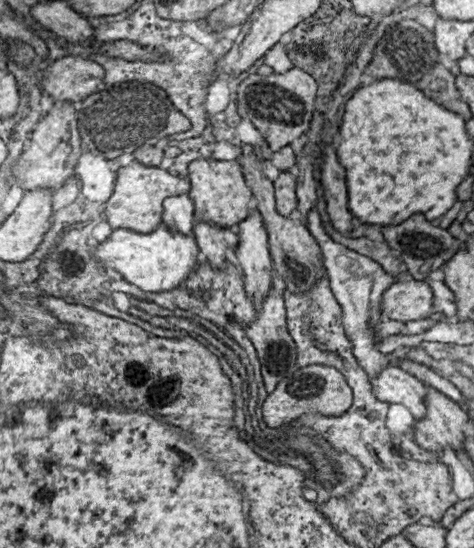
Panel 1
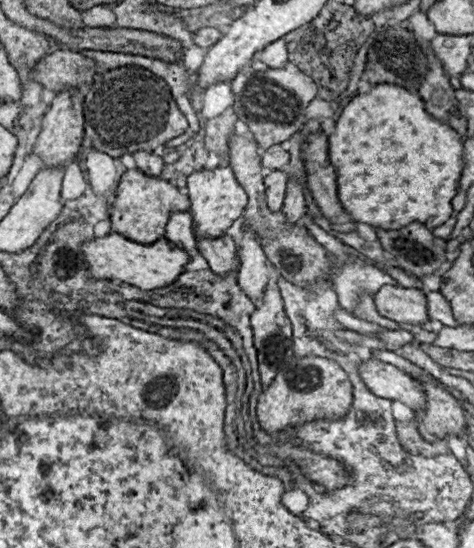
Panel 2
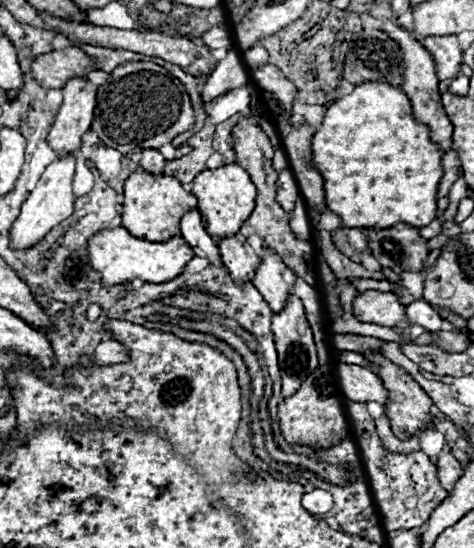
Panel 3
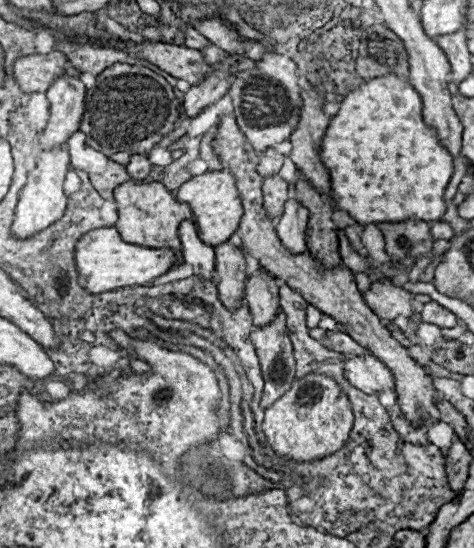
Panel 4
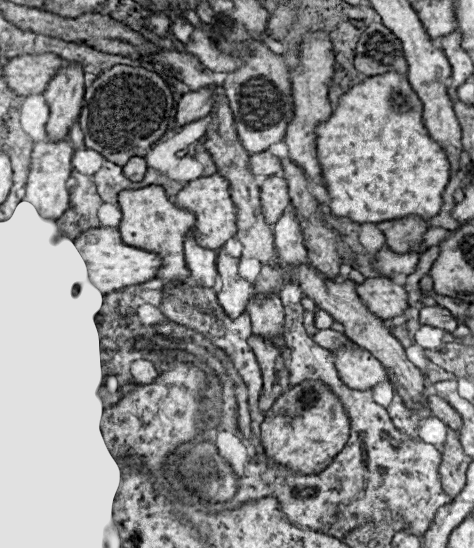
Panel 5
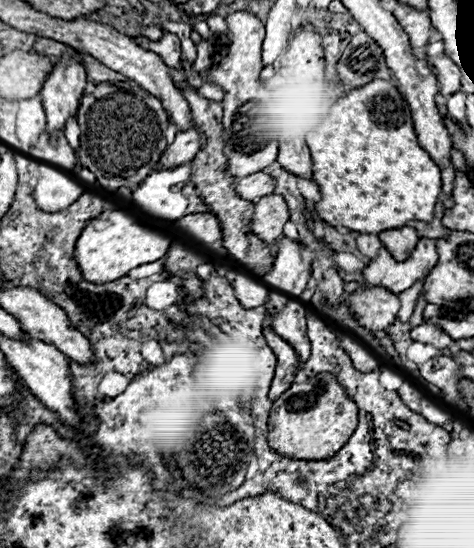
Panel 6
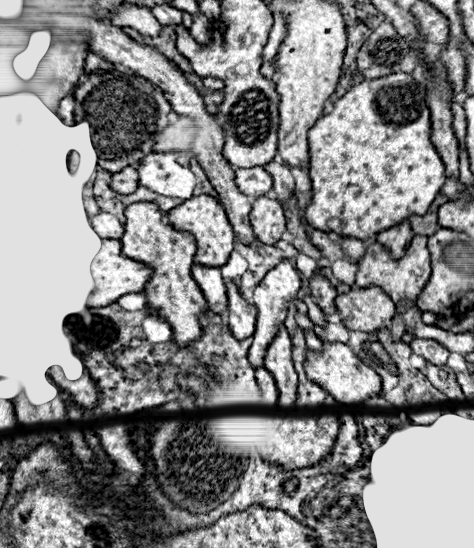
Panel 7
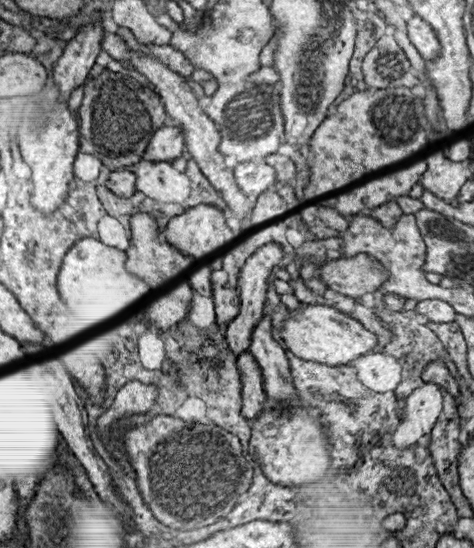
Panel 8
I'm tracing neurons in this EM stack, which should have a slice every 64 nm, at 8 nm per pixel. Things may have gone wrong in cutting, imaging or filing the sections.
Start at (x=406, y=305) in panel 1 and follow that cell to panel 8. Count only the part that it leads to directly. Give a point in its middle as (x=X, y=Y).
(x=357, y=276)

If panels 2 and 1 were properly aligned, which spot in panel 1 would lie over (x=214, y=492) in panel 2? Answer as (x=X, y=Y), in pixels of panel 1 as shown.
(x=216, y=484)

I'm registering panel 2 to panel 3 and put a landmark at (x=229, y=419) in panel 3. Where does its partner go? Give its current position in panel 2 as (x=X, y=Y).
(x=211, y=420)

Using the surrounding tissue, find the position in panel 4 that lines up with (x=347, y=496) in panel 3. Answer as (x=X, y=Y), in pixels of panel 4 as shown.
(x=334, y=500)

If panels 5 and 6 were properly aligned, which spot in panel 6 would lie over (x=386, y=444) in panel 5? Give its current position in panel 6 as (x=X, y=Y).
(x=397, y=427)

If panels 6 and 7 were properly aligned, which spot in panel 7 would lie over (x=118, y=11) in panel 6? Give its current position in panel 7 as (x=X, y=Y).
(x=110, y=2)

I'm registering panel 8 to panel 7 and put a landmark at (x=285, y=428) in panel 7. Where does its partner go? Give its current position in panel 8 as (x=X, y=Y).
(x=287, y=444)

